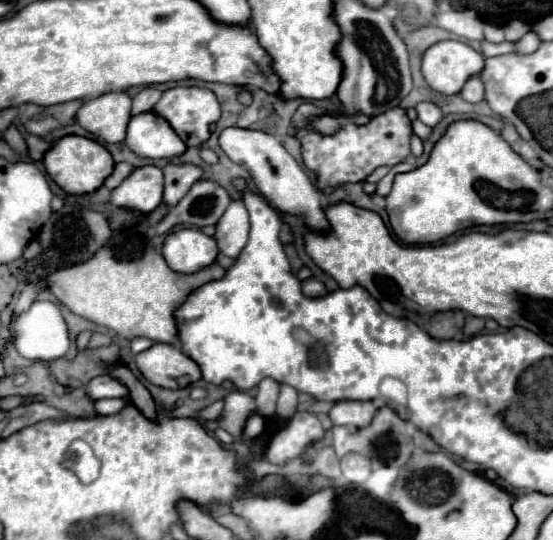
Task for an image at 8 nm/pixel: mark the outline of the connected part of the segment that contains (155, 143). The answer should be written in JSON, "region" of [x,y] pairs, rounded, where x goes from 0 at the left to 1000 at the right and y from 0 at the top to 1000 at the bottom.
{"region":[[[260,206],[235,220],[228,269],[246,287],[268,294],[304,294],[336,276],[336,265],[318,250],[307,228],[278,206]]]}

